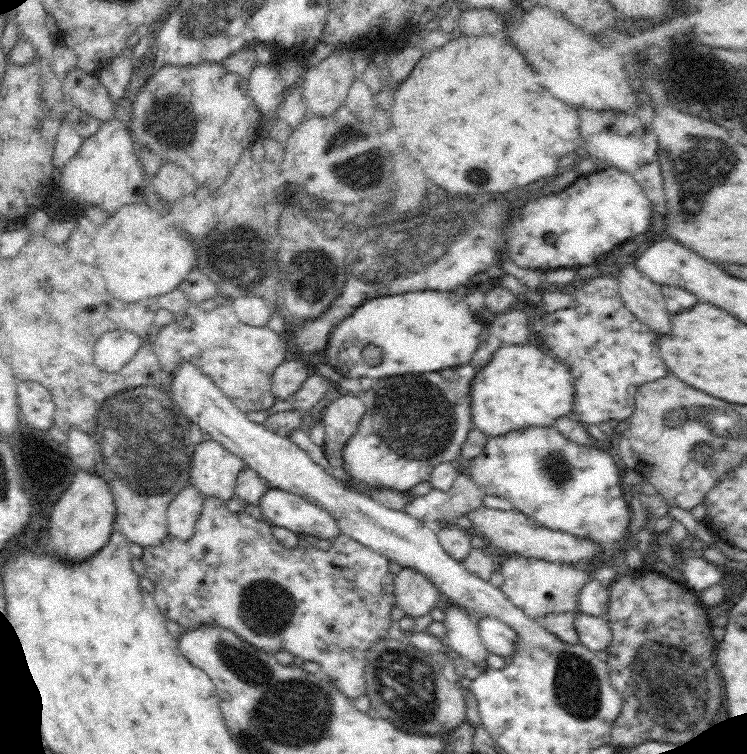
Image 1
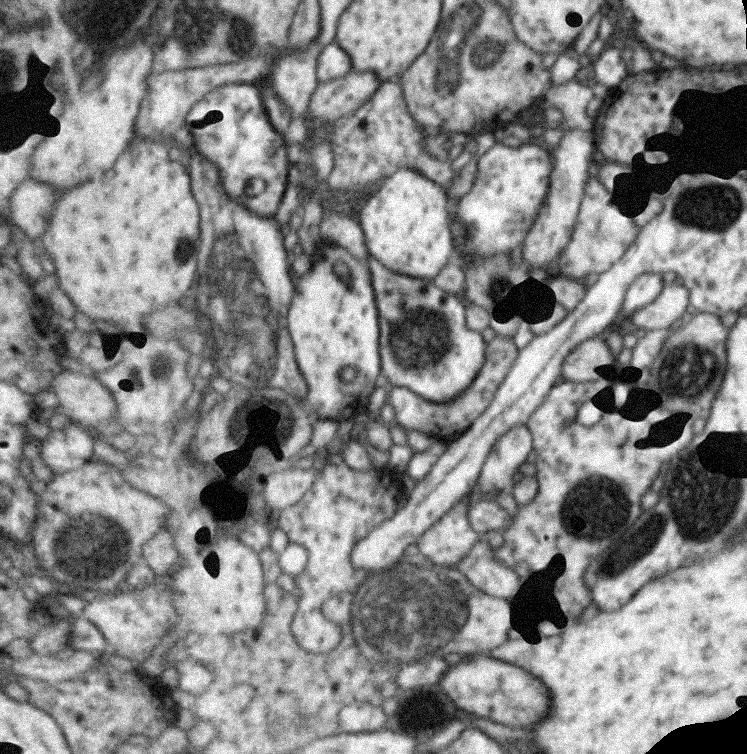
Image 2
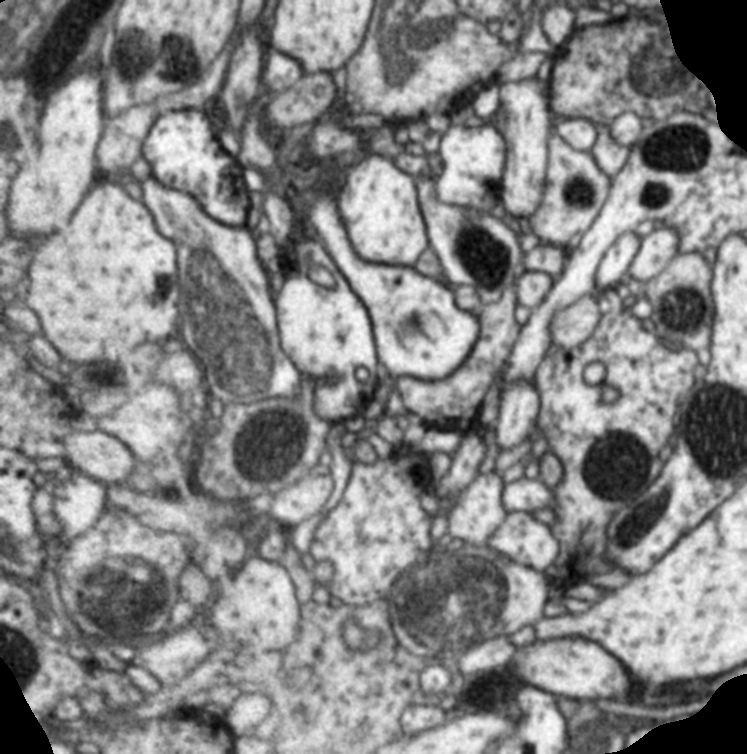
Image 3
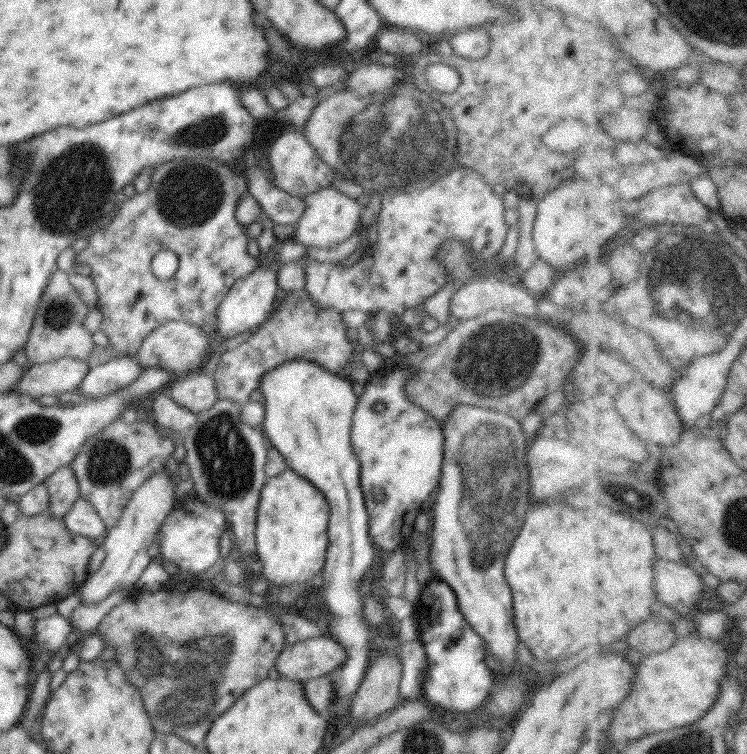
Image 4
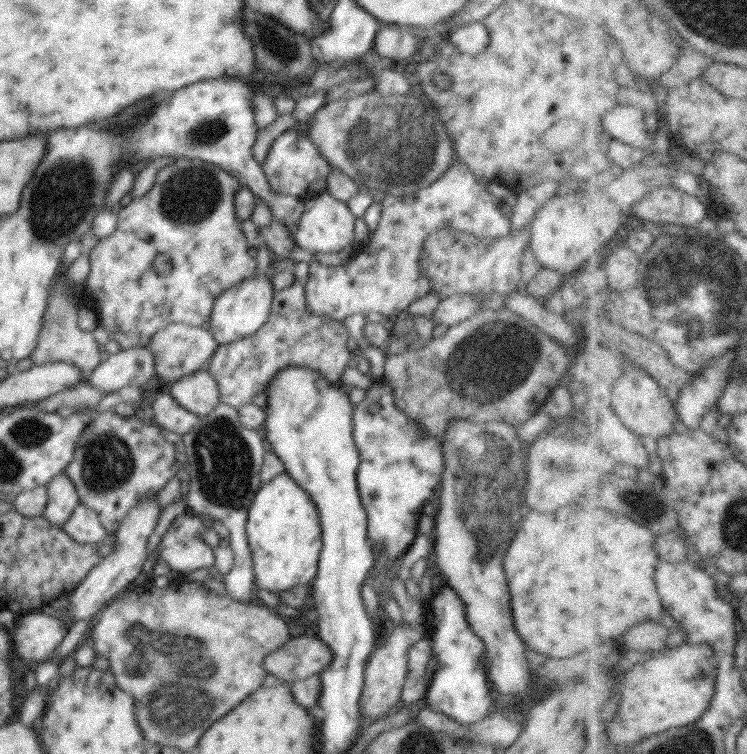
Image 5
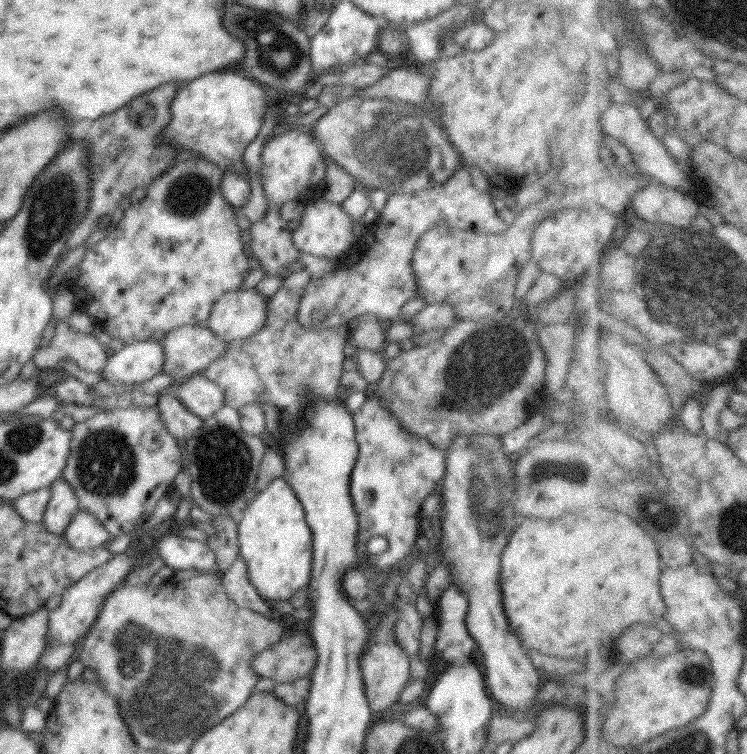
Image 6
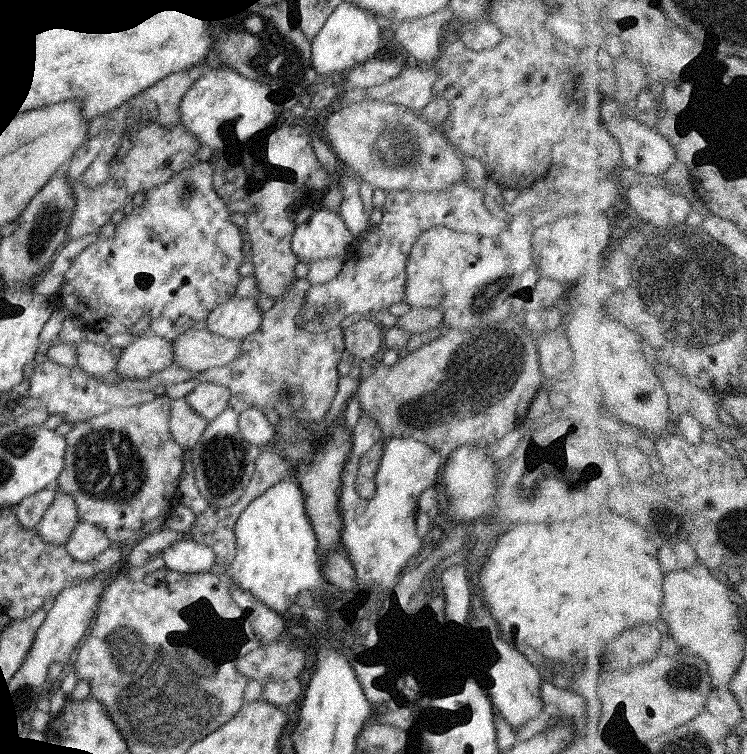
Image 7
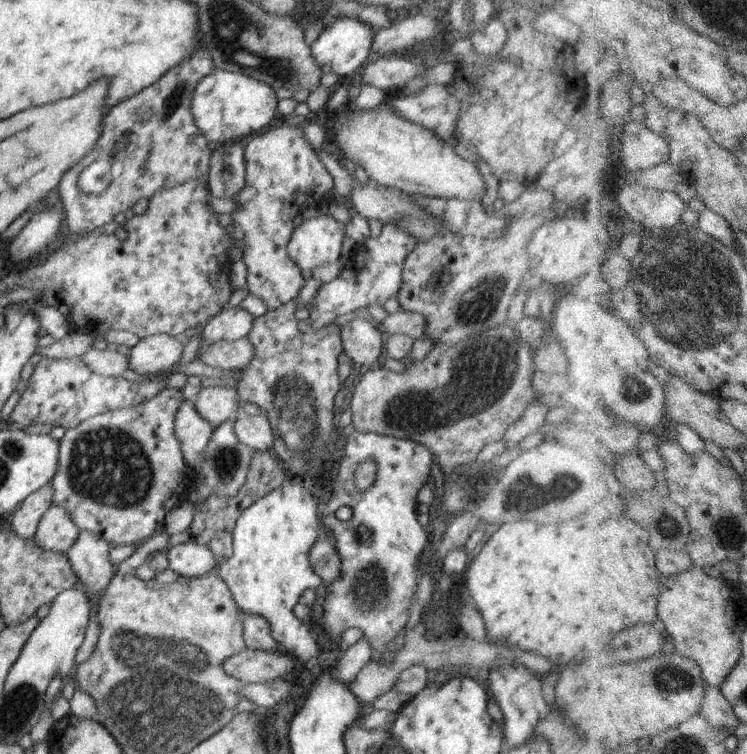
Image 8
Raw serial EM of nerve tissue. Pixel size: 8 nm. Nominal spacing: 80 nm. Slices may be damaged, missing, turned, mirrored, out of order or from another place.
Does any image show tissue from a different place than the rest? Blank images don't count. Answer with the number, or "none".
none

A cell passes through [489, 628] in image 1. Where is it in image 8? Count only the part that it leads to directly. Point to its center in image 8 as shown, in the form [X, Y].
[154, 353]

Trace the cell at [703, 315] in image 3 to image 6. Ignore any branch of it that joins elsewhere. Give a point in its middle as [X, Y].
[67, 346]

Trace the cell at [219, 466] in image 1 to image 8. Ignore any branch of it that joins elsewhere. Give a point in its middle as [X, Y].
[316, 242]

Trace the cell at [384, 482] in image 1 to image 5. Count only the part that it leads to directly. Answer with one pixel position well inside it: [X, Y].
[309, 425]

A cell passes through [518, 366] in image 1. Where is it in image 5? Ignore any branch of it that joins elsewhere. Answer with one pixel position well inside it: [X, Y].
[284, 531]

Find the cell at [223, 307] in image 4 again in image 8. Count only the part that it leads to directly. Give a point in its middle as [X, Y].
[230, 324]

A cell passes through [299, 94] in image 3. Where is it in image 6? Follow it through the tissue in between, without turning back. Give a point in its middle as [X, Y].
[294, 659]

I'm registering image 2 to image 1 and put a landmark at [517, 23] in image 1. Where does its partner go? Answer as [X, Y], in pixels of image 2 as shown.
[39, 194]

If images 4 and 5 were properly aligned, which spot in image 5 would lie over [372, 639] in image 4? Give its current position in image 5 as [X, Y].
[372, 639]

